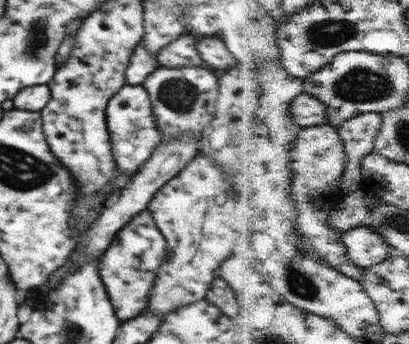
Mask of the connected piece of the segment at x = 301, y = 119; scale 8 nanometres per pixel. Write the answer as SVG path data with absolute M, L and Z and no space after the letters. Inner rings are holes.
M302 93L293 102L293 117L303 127L326 125L330 123L331 115L325 102L322 102L316 95Z

